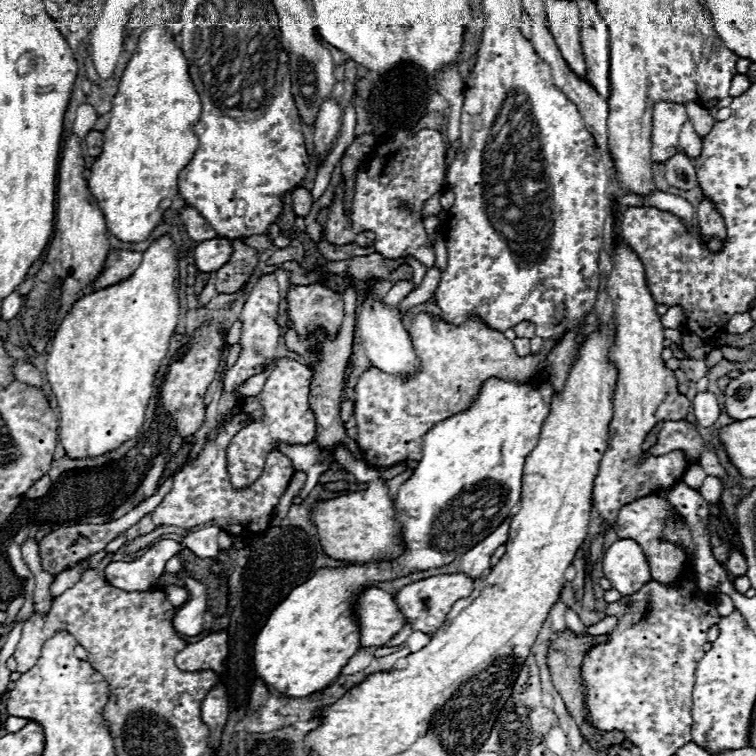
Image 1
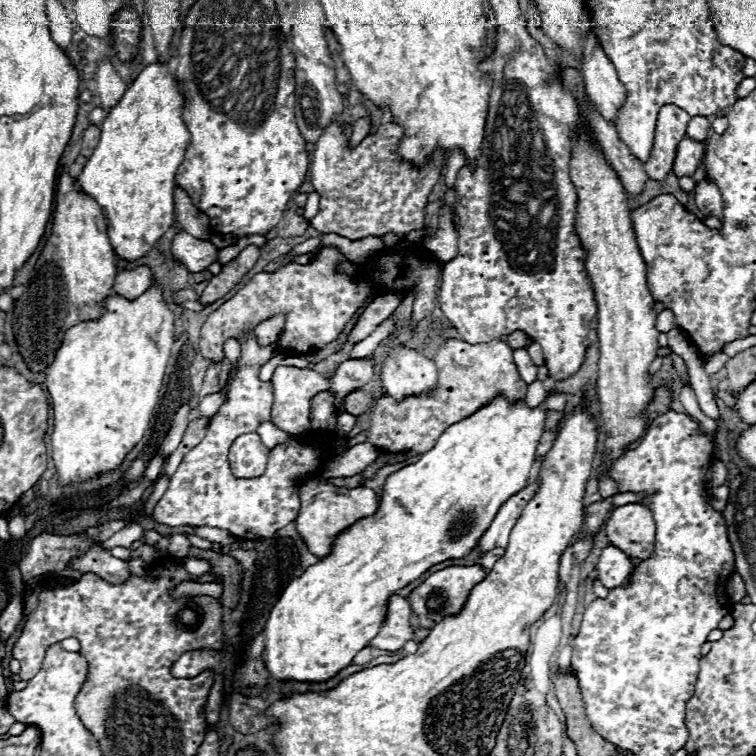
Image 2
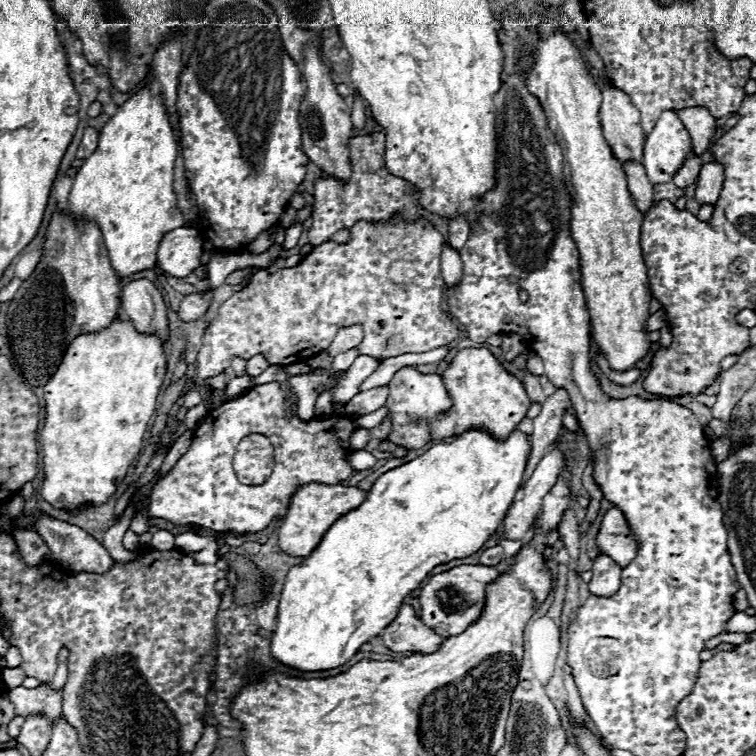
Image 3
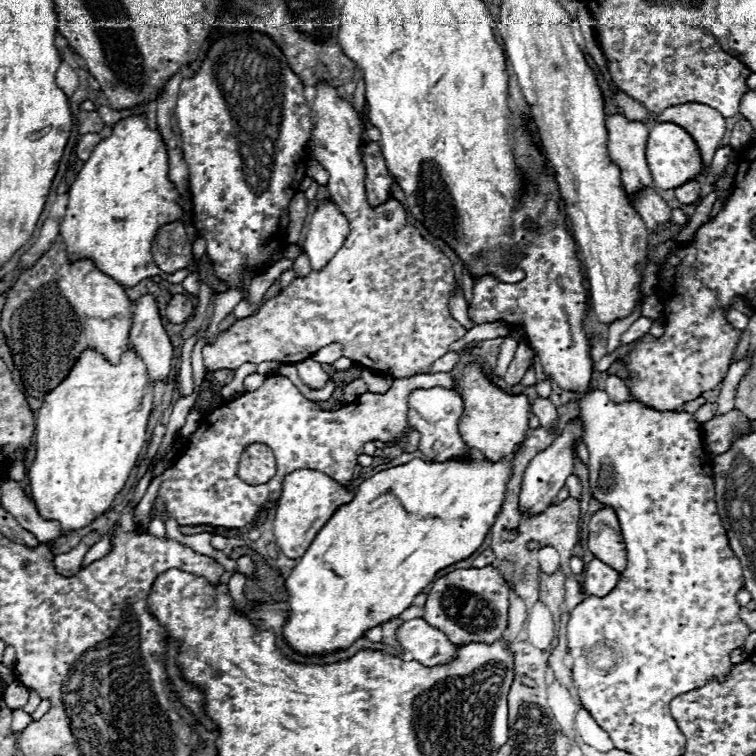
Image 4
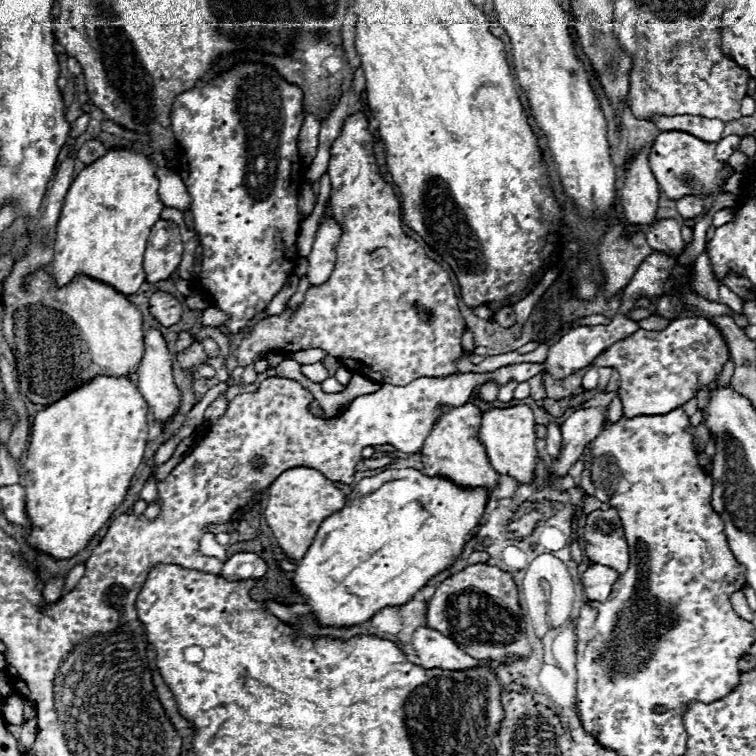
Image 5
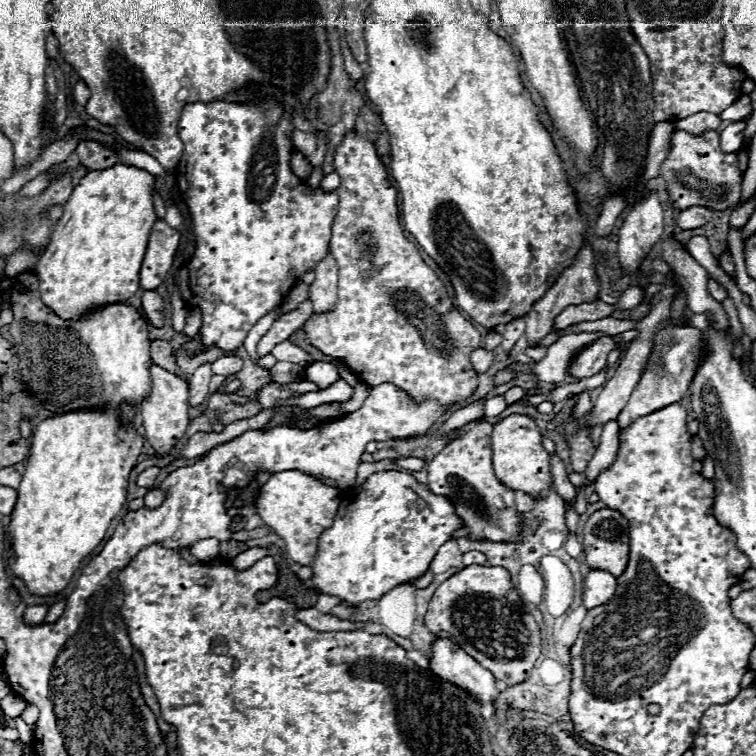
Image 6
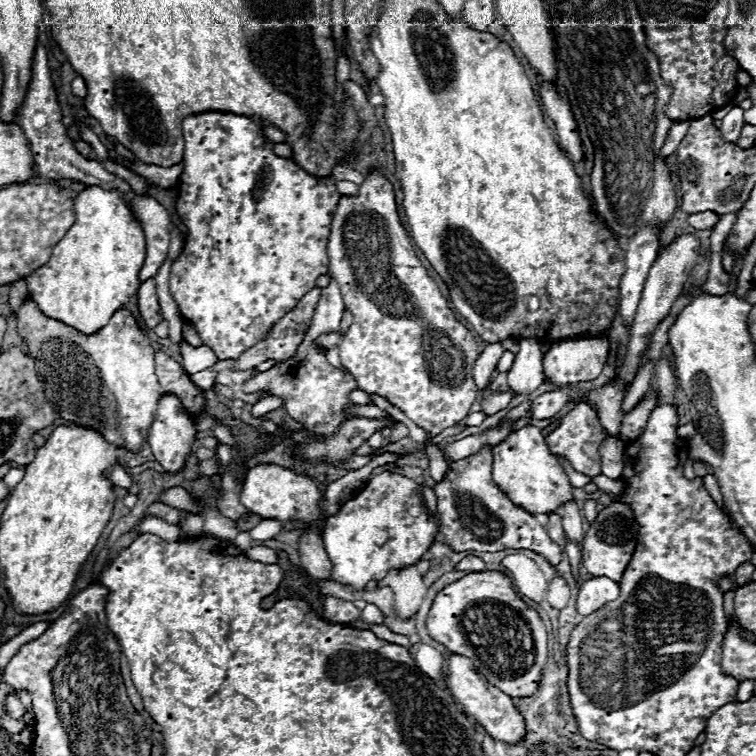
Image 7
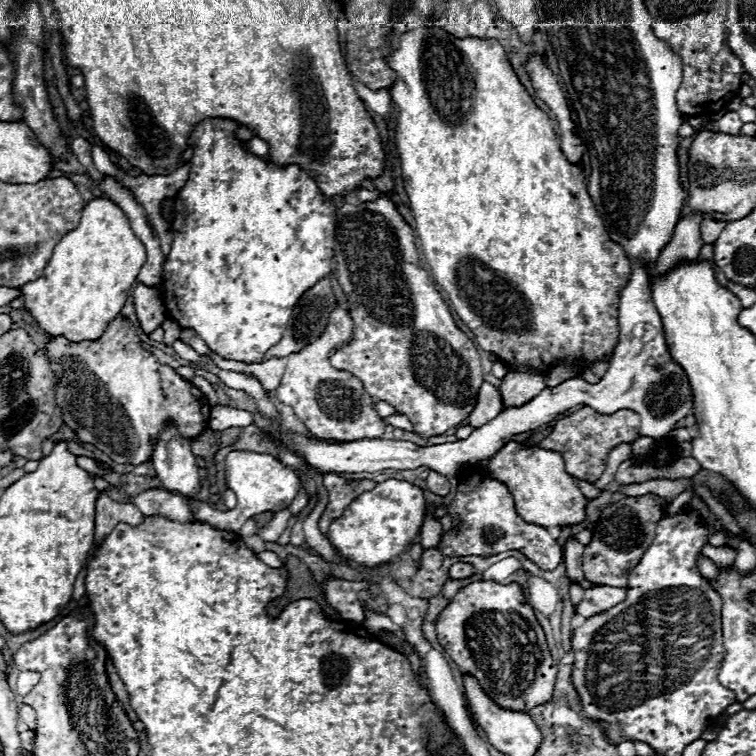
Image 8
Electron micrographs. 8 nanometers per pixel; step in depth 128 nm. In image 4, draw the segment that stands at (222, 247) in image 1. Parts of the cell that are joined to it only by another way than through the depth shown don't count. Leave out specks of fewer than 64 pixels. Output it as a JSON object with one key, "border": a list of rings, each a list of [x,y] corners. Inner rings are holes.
{"border":[[[170,222],[160,226],[152,240],[150,252],[154,264],[166,274],[178,268],[186,268],[192,260],[192,246],[186,238],[182,222]]]}

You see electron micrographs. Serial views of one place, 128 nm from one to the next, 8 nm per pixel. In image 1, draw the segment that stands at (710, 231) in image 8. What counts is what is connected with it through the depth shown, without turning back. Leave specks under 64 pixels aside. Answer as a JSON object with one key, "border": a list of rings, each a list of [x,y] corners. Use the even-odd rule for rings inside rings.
{"border":[[[690,120],[680,130],[680,152],[686,152],[686,156],[690,156],[692,160],[702,152],[702,138],[694,132]]]}

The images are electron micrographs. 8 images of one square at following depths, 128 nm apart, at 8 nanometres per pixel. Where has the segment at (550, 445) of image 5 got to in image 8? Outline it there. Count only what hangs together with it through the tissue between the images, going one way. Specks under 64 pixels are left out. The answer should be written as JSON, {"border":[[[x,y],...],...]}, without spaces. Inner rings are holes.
{"border":[[[568,540],[564,548],[564,564],[566,564],[566,576],[574,584],[584,582],[584,572],[582,572],[582,552],[584,546],[578,544],[576,540]]]}

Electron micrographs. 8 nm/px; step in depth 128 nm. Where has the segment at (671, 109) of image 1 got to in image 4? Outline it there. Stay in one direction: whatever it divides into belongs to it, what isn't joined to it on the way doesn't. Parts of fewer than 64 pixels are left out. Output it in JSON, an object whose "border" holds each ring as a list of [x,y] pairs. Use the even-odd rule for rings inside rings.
{"border":[[[672,122],[654,124],[650,128],[648,144],[646,144],[646,162],[652,174],[654,186],[662,190],[678,188],[690,180],[698,180],[698,176],[704,174],[704,164],[702,164],[702,156],[700,156],[696,140],[684,128]]]}

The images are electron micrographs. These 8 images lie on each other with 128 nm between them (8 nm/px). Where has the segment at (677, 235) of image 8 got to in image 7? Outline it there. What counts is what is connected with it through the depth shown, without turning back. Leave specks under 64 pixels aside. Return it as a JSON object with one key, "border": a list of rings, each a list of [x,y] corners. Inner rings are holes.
{"border":[[[682,234],[678,236],[672,244],[668,244],[656,258],[656,262],[652,264],[650,268],[650,274],[648,274],[648,280],[644,284],[644,292],[642,292],[642,298],[640,298],[640,304],[638,304],[638,312],[636,312],[636,320],[634,320],[634,326],[632,326],[632,334],[630,334],[630,344],[628,344],[628,354],[624,358],[624,364],[620,368],[620,374],[626,378],[626,380],[632,380],[632,372],[636,370],[638,366],[638,354],[646,348],[646,338],[644,334],[648,332],[654,332],[656,326],[670,314],[670,308],[674,304],[674,300],[680,296],[686,280],[688,280],[688,274],[690,270],[694,268],[696,260],[700,256],[700,240],[694,236],[694,234]]]}

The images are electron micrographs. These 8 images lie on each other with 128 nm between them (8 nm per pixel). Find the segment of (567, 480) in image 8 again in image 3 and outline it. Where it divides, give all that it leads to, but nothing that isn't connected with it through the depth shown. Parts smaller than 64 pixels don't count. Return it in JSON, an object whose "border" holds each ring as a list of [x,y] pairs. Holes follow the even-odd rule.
{"border":[[[468,348],[458,352],[454,362],[450,362],[444,370],[442,380],[454,400],[454,406],[446,416],[438,416],[432,422],[434,440],[462,434],[466,428],[482,428],[490,432],[494,440],[506,440],[506,436],[514,432],[530,408],[530,398],[524,390],[524,384],[508,374],[486,348]]]}

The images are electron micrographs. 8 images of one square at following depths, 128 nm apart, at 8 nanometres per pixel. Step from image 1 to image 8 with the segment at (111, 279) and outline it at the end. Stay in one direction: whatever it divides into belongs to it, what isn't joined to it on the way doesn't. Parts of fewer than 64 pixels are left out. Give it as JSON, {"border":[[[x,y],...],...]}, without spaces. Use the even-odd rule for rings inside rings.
{"border":[[[166,428],[152,454],[152,464],[164,490],[180,492],[188,500],[196,500],[202,482],[190,442],[192,440],[182,438],[174,428]]]}

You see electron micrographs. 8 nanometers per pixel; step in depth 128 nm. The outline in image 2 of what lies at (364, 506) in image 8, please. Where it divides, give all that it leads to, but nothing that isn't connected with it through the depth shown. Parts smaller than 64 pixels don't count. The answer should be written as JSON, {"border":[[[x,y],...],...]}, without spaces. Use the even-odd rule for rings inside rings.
{"border":[[[496,398],[492,400],[488,406],[480,408],[478,412],[474,412],[472,416],[464,418],[462,422],[450,426],[442,436],[440,440],[436,442],[436,446],[432,450],[428,450],[426,454],[422,454],[422,458],[414,464],[408,464],[404,468],[400,468],[398,472],[390,474],[384,482],[384,488],[382,488],[382,496],[380,496],[380,504],[378,504],[378,510],[372,514],[372,516],[366,516],[366,518],[360,518],[356,520],[350,528],[346,528],[344,532],[340,532],[334,540],[334,546],[330,550],[328,556],[320,558],[320,562],[308,566],[304,570],[302,576],[294,578],[286,590],[282,592],[282,596],[278,598],[276,606],[272,608],[270,612],[270,618],[266,622],[266,646],[264,646],[264,662],[266,662],[266,668],[268,672],[276,678],[276,680],[300,680],[300,682],[322,682],[322,680],[328,680],[332,678],[334,674],[338,674],[342,668],[350,666],[352,658],[356,652],[360,652],[362,648],[366,648],[370,644],[370,640],[378,634],[380,626],[384,624],[386,620],[386,606],[388,606],[388,600],[390,596],[396,592],[396,590],[402,590],[404,586],[408,586],[410,582],[414,582],[420,574],[424,574],[428,568],[432,568],[434,564],[440,564],[444,560],[452,560],[452,558],[464,558],[468,556],[476,546],[478,546],[478,540],[484,536],[486,528],[490,526],[490,522],[494,520],[498,508],[508,500],[512,498],[514,494],[518,494],[522,488],[526,488],[528,484],[528,474],[530,474],[530,468],[536,460],[536,448],[538,448],[538,440],[540,440],[540,434],[544,432],[544,420],[546,420],[546,412],[542,408],[528,408],[524,400],[520,400],[516,406],[510,406],[506,402],[506,398]]]}

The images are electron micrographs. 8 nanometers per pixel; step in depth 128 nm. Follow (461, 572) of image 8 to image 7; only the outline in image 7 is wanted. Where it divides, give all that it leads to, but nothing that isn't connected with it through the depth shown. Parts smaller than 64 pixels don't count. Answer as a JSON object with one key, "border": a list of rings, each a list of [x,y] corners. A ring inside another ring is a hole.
{"border":[[[466,556],[462,558],[454,570],[460,570],[460,572],[482,572],[484,570],[484,562],[476,556]]]}

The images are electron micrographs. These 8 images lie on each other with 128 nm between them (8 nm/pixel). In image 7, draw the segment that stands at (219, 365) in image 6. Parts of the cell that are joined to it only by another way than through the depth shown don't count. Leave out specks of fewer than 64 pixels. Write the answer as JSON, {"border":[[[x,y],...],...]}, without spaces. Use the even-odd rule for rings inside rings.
{"border":[[[314,288],[310,292],[306,292],[300,302],[278,320],[278,324],[274,326],[274,330],[270,332],[270,336],[262,342],[258,342],[254,348],[246,350],[238,360],[238,368],[242,370],[250,370],[254,366],[258,366],[260,362],[266,360],[286,360],[290,356],[294,356],[296,348],[302,344],[306,330],[310,328],[310,320],[314,316],[314,308],[320,300],[320,288]],[[202,370],[202,372],[196,372],[190,376],[190,380],[200,388],[200,390],[210,390],[210,386],[214,384],[214,378],[216,374],[212,370]]]}

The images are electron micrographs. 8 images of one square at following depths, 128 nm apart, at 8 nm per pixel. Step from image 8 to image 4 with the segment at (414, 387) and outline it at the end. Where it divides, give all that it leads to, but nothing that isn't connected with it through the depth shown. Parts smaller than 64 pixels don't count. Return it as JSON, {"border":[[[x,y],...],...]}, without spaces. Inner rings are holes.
{"border":[[[320,84],[318,86],[318,92],[316,92],[316,100],[312,104],[312,124],[314,124],[314,130],[312,130],[312,140],[310,140],[310,150],[312,150],[312,156],[314,160],[318,160],[330,174],[330,180],[328,180],[328,192],[330,192],[330,198],[332,202],[340,208],[340,212],[348,218],[348,224],[350,224],[350,232],[342,244],[342,248],[334,254],[334,258],[328,262],[328,266],[320,272],[310,272],[306,278],[296,278],[286,290],[282,290],[276,298],[264,302],[256,314],[248,316],[248,318],[242,318],[242,320],[236,320],[226,332],[222,332],[214,344],[208,344],[202,348],[202,356],[204,356],[204,366],[210,368],[210,370],[220,370],[220,368],[238,368],[242,366],[244,362],[300,362],[300,360],[306,360],[310,358],[310,354],[314,354],[318,348],[322,346],[330,346],[330,344],[340,344],[342,346],[342,356],[354,360],[356,364],[360,364],[362,368],[368,368],[372,372],[378,372],[378,374],[388,374],[388,376],[394,376],[394,378],[406,378],[406,376],[414,376],[414,374],[422,374],[422,372],[430,372],[432,364],[442,358],[446,352],[448,352],[448,346],[452,342],[456,342],[458,338],[462,338],[466,334],[466,330],[452,318],[450,314],[450,308],[448,308],[448,300],[456,288],[456,280],[454,280],[454,272],[452,272],[452,262],[436,248],[432,246],[428,240],[424,240],[420,236],[420,232],[410,226],[408,222],[408,214],[404,210],[404,206],[394,200],[394,198],[388,198],[384,204],[380,206],[370,206],[368,204],[368,198],[366,198],[366,190],[364,190],[364,180],[366,180],[366,168],[362,164],[362,154],[360,154],[360,146],[362,146],[362,118],[360,114],[354,110],[352,104],[344,102],[336,88],[328,86],[328,84]]]}

